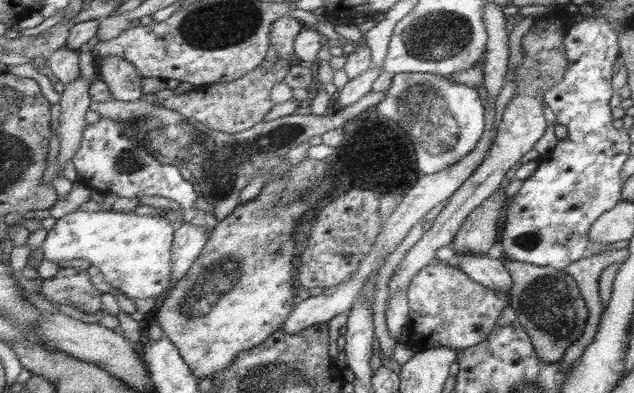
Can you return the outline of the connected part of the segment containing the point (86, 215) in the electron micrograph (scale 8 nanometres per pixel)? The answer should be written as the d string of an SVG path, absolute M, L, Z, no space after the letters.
M74 211L59 218L54 227L47 231L47 239L43 243L43 258L57 264L69 261L100 268L104 280L130 298L154 298L171 286L174 261L172 251L175 242L175 225L168 218L159 215L136 215L131 212L115 211Z

